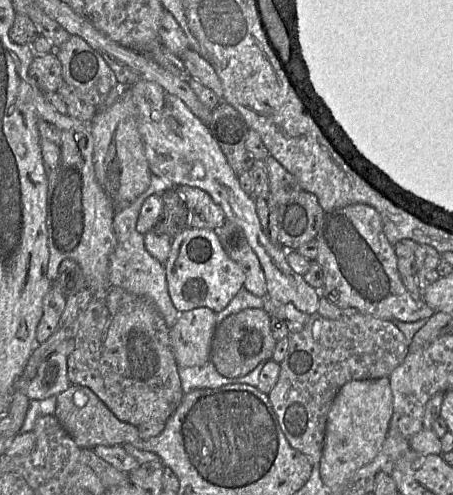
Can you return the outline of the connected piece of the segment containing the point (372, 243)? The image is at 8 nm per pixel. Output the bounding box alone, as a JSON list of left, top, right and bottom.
[316,204,435,322]

